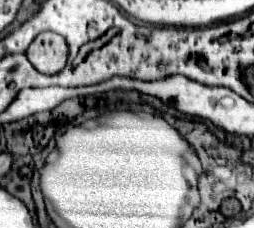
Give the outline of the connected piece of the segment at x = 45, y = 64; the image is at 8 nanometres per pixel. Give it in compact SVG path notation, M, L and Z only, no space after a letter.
M55 32L39 34L27 50L29 62L41 74L57 74L59 70L63 70L63 66L67 64L67 54L69 50L65 40Z

